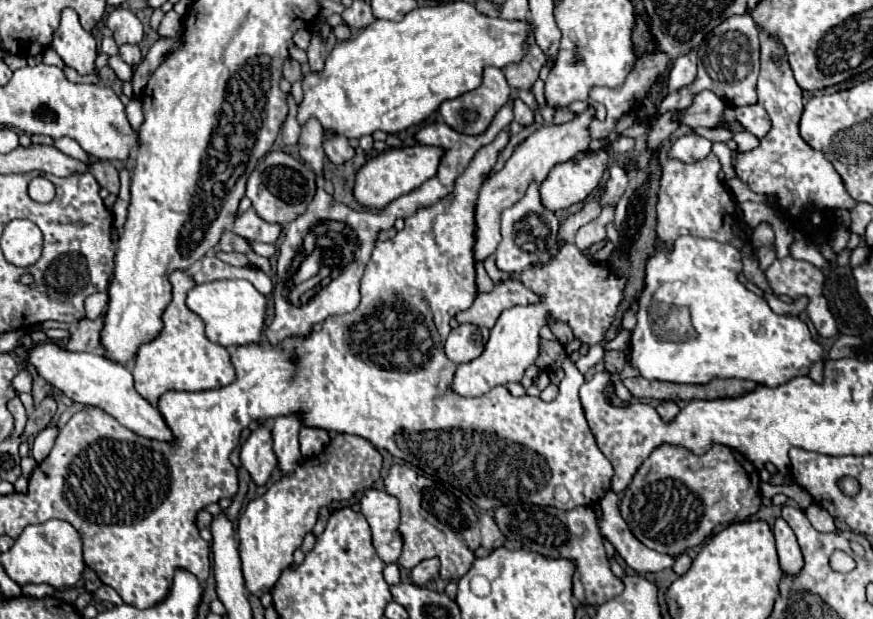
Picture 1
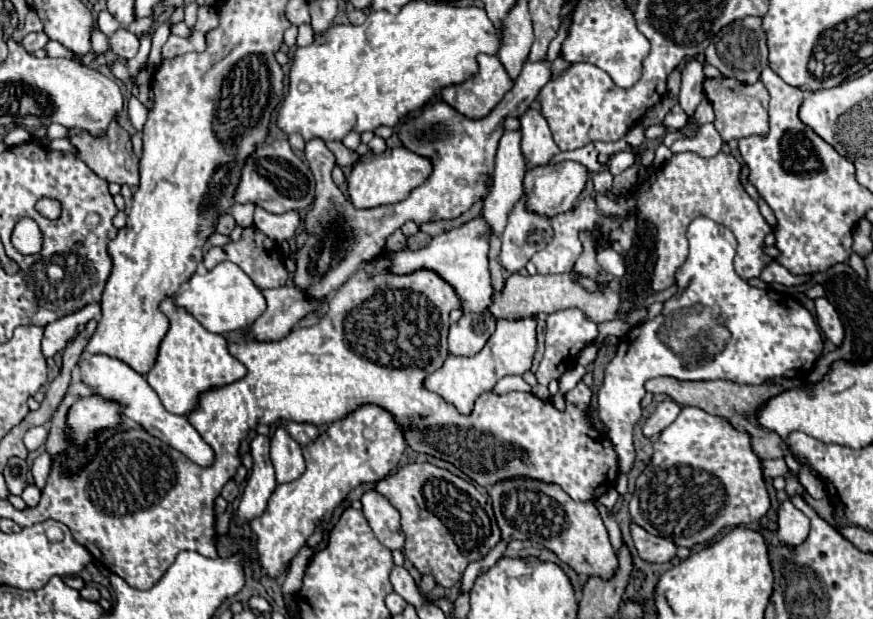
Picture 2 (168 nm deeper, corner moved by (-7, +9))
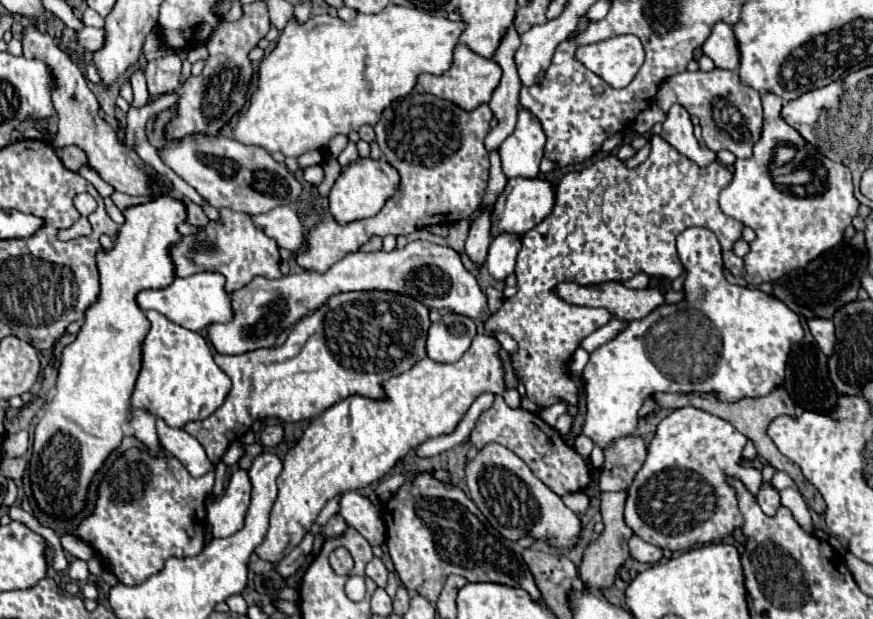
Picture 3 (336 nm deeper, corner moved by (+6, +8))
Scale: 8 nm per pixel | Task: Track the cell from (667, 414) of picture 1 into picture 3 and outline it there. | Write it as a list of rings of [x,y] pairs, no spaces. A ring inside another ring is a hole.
[[[627,435],[605,451],[605,463],[599,477],[601,491],[627,491],[635,473],[645,461],[645,441],[641,435]]]

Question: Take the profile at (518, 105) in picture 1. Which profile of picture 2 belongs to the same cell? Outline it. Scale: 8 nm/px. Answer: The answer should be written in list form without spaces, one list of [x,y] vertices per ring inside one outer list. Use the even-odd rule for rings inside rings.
[[[526,110],[520,118],[522,126],[522,154],[532,166],[550,164],[552,156],[558,154],[558,146],[552,138],[546,118],[538,110]]]

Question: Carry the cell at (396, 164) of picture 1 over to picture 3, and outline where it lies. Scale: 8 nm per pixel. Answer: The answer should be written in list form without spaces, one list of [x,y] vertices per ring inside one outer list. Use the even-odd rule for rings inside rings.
[[[357,159],[343,167],[341,175],[337,177],[335,185],[329,191],[329,213],[339,221],[339,223],[349,223],[365,217],[377,215],[381,207],[397,193],[397,183],[401,177],[397,175],[397,169],[385,159]]]

